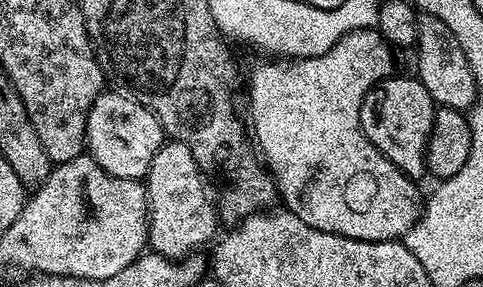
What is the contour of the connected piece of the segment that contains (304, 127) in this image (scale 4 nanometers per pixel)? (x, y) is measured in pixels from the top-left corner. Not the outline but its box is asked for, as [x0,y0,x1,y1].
[248,28,422,240]

